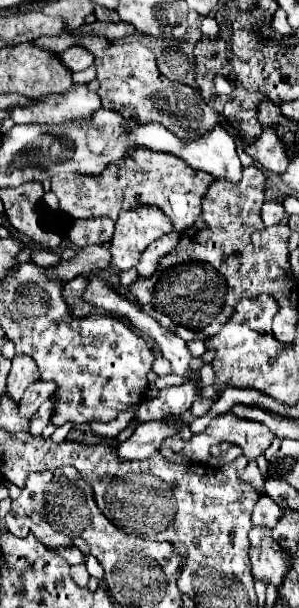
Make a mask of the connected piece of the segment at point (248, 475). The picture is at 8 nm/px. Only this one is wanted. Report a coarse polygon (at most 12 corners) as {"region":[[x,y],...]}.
{"region":[[255,461],[243,469],[243,479],[255,483],[263,495],[263,475]]}

